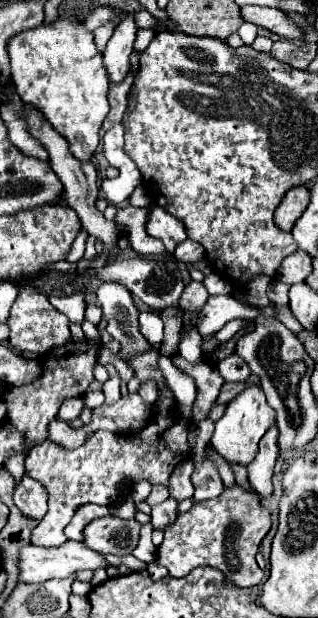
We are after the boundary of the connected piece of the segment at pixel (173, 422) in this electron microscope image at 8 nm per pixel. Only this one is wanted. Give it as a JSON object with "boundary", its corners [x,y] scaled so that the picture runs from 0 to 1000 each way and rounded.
{"boundary":[[[553,660],[491,670],[459,693],[421,702],[302,699],[277,715],[239,728],[176,725],[164,715],[132,715],[82,738],[82,770],[119,777],[151,796],[151,828],[101,858],[94,877],[107,883],[176,887],[214,877],[201,854],[220,848],[239,825],[264,816],[346,819],[396,799],[390,783],[434,783],[447,777],[472,783],[509,783],[535,790],[535,770],[547,757],[597,741],[591,699],[604,686],[585,683]]]}

